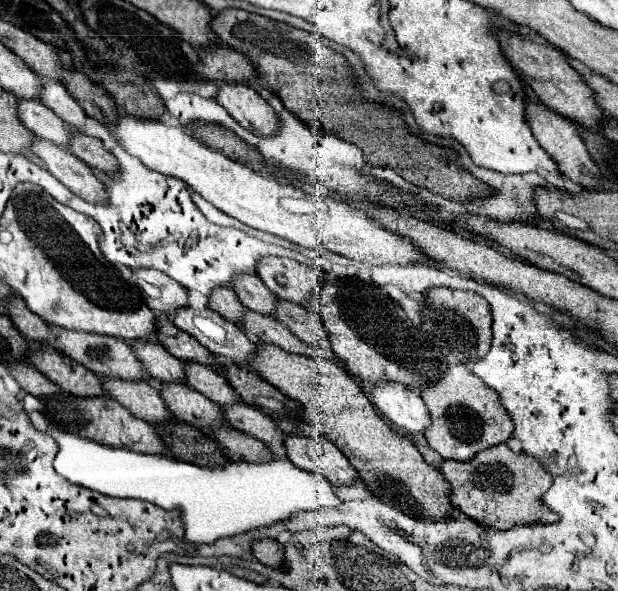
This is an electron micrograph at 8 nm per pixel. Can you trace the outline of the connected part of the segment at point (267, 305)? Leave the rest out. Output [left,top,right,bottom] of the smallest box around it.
[232,276,278,316]

